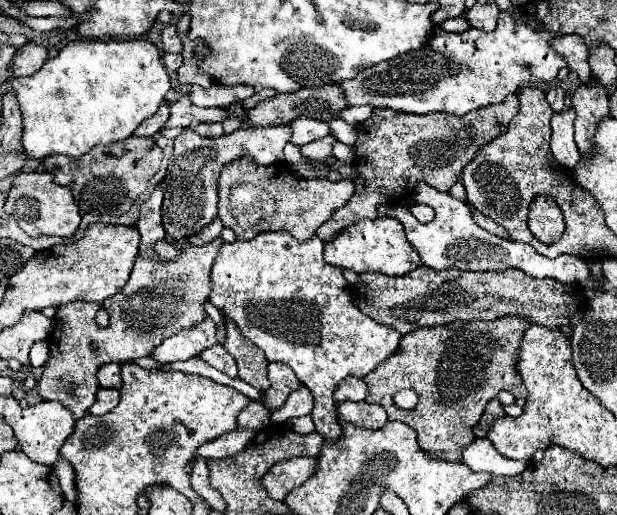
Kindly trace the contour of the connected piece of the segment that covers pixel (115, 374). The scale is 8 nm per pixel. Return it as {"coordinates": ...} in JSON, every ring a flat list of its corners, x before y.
{"coordinates":[[106,364,98,370,98,382,102,388,120,388,120,364]]}

